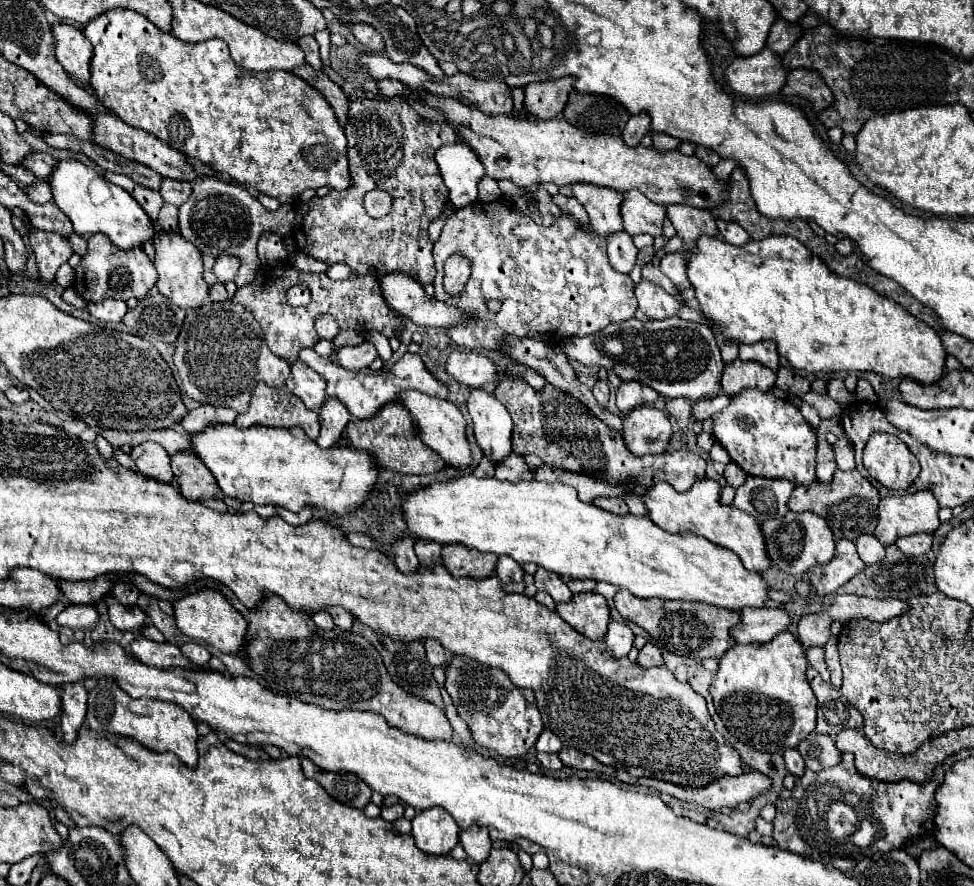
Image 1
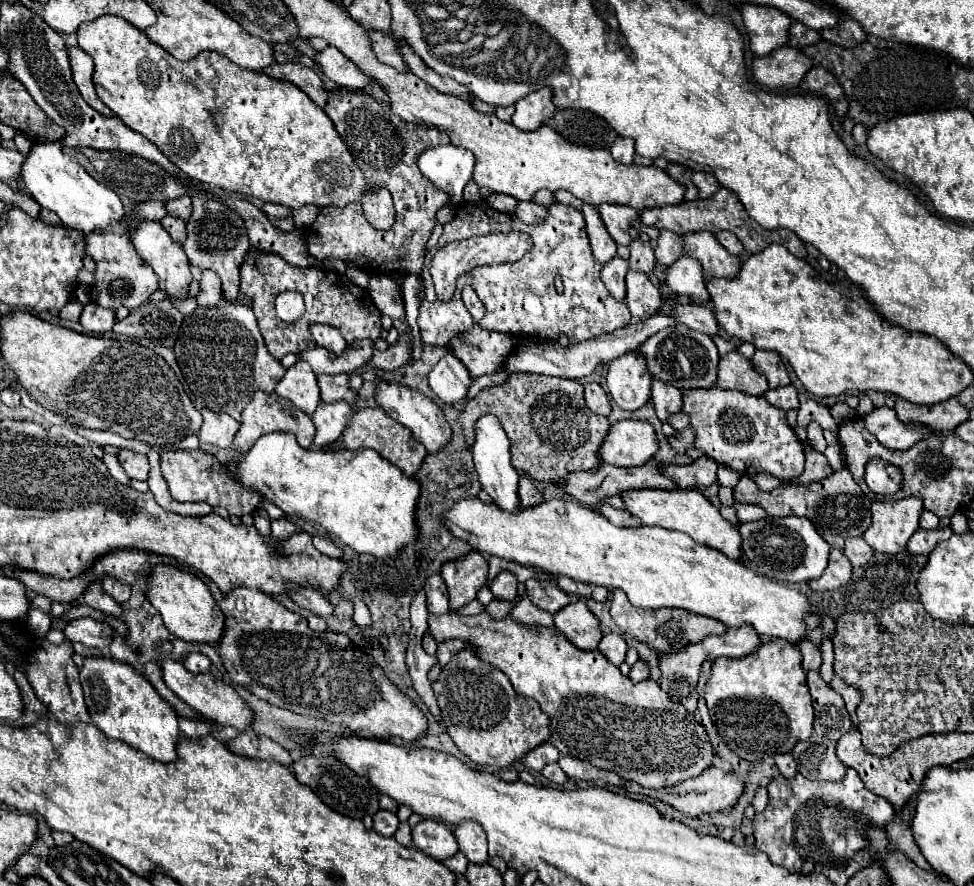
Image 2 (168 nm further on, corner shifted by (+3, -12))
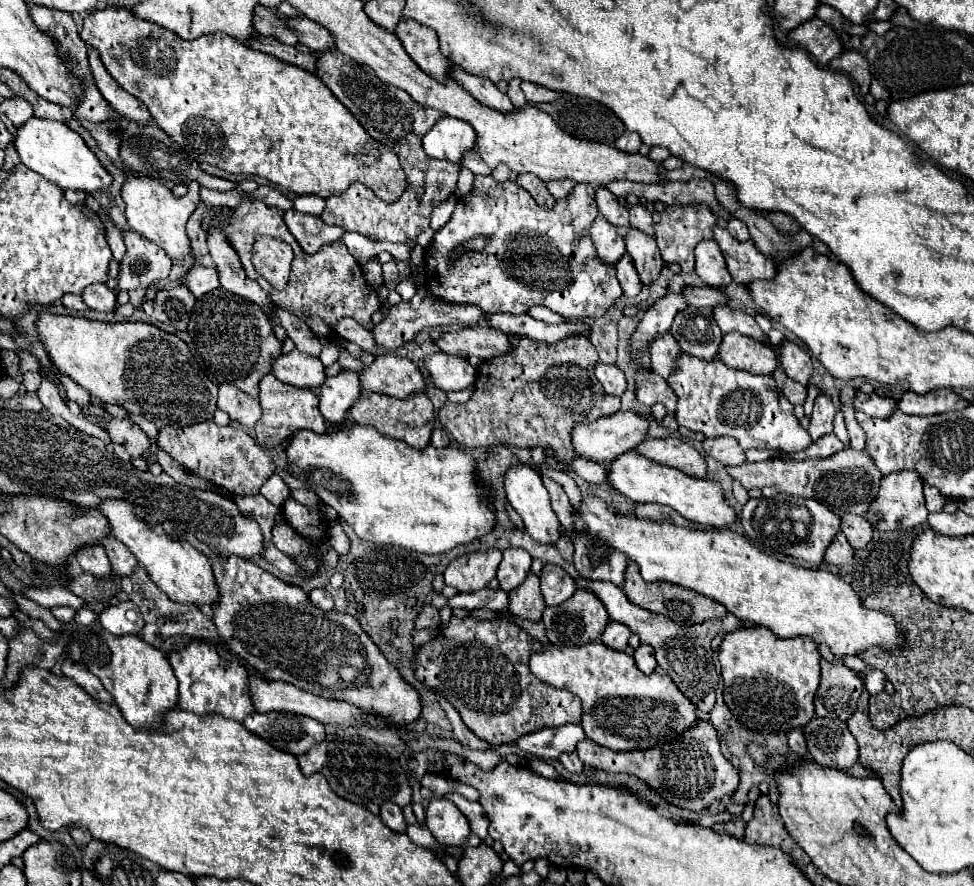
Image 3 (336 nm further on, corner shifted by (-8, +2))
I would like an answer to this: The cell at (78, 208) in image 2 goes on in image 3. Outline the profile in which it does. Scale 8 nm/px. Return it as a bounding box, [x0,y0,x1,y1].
[13,118,113,194]

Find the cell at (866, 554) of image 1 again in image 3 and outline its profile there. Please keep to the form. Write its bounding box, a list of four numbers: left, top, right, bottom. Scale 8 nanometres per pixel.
[841,514,873,548]

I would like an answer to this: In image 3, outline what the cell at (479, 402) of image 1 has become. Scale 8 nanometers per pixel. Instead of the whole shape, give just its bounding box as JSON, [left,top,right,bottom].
[505,464,561,544]

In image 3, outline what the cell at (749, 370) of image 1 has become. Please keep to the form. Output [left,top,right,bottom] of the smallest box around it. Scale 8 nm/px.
[719,332,777,374]

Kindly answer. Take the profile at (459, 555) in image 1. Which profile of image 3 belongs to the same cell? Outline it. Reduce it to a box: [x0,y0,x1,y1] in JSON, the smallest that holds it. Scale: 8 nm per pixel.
[443,550,503,592]

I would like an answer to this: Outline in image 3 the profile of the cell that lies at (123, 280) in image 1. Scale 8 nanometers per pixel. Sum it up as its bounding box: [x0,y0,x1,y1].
[117,230,171,292]

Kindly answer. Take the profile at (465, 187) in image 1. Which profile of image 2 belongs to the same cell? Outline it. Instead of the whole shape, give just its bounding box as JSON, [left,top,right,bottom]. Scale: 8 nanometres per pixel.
[418,144,474,206]

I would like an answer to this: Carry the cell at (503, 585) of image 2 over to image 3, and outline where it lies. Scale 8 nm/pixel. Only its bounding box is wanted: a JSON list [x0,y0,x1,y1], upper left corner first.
[497,548,531,592]

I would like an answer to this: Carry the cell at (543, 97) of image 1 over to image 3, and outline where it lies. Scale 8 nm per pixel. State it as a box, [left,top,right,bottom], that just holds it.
[521,82,559,104]

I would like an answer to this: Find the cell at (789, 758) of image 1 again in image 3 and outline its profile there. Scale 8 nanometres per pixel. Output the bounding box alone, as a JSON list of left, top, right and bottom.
[787,728,807,756]

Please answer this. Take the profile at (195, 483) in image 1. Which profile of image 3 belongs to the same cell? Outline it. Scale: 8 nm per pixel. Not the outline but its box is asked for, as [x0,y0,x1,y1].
[157,420,275,496]

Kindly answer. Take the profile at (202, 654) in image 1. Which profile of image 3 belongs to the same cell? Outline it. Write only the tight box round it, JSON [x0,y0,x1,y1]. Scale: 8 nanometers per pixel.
[169,640,253,722]

